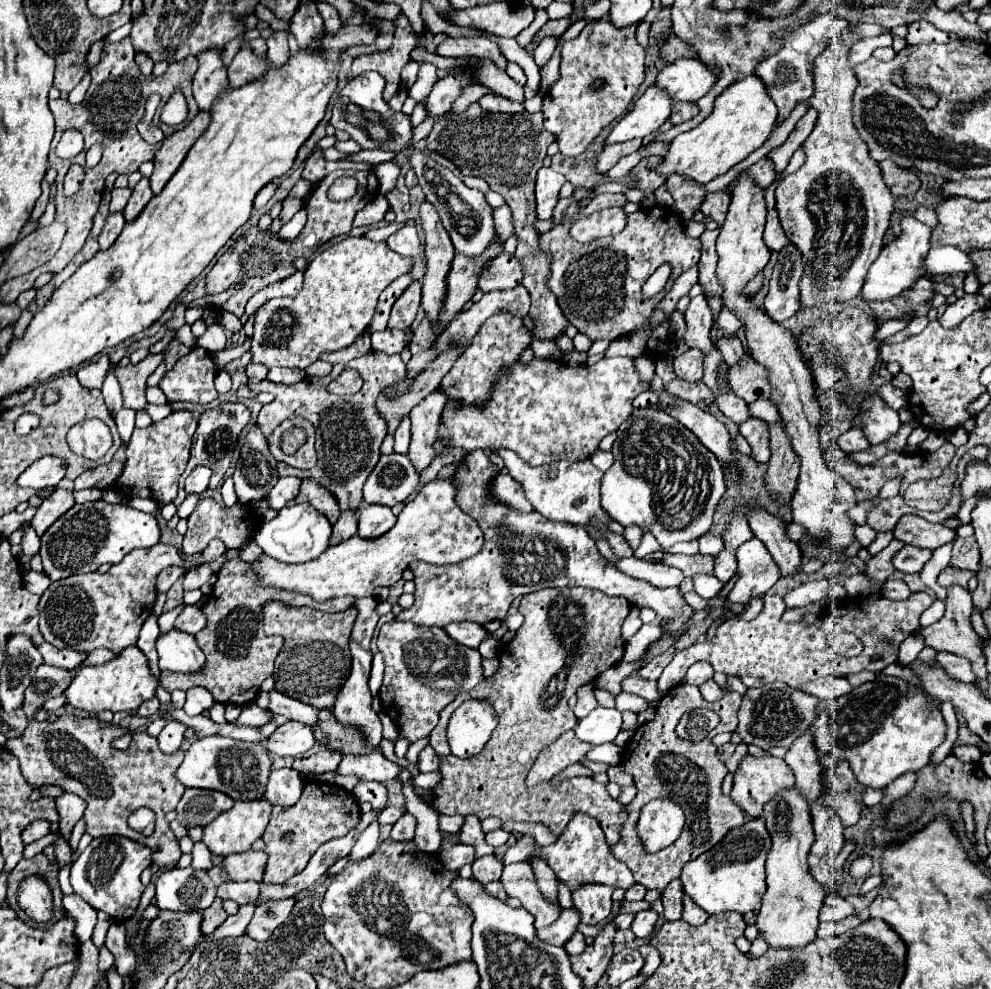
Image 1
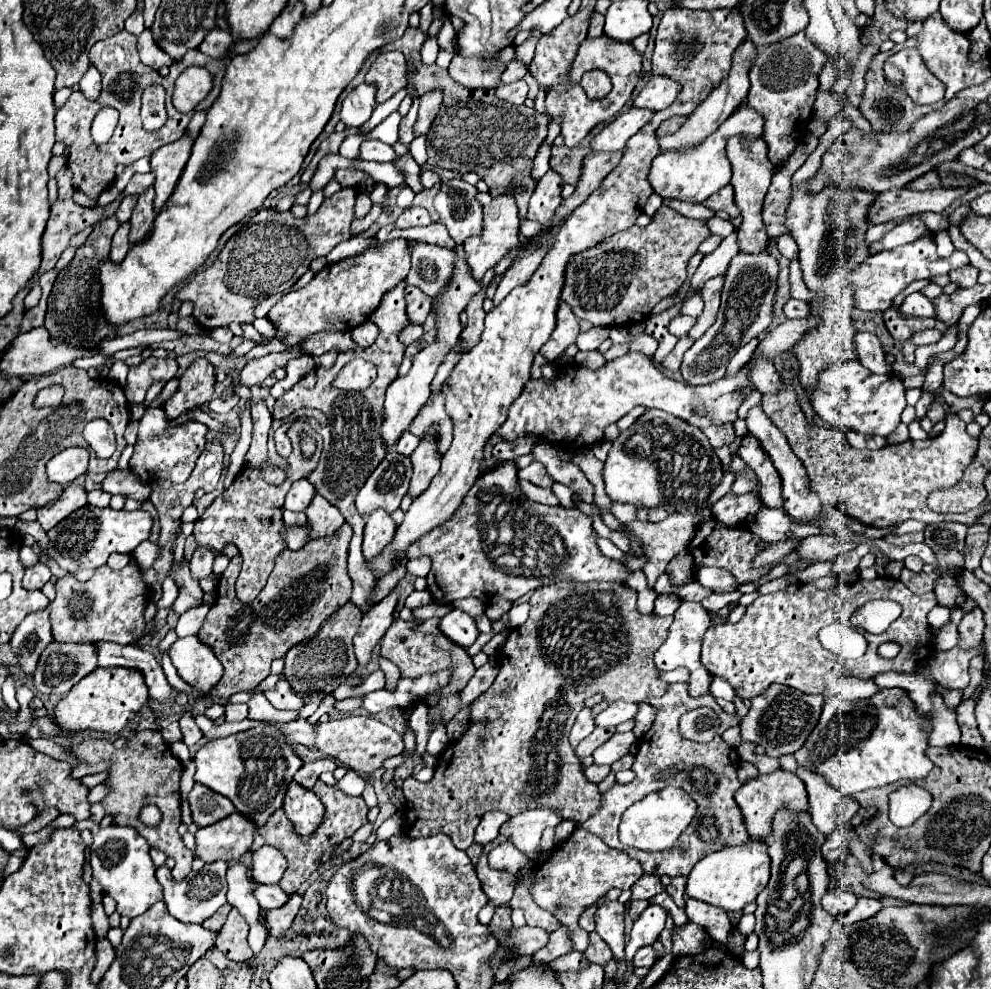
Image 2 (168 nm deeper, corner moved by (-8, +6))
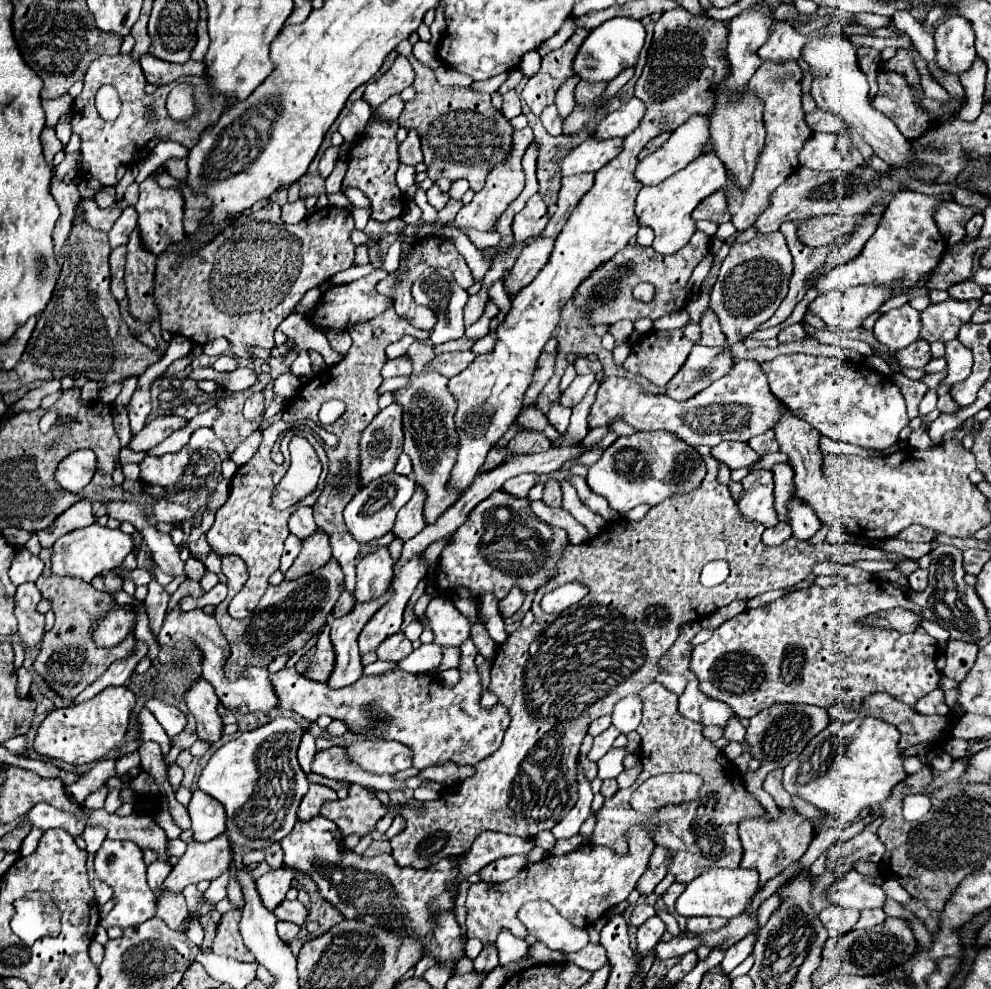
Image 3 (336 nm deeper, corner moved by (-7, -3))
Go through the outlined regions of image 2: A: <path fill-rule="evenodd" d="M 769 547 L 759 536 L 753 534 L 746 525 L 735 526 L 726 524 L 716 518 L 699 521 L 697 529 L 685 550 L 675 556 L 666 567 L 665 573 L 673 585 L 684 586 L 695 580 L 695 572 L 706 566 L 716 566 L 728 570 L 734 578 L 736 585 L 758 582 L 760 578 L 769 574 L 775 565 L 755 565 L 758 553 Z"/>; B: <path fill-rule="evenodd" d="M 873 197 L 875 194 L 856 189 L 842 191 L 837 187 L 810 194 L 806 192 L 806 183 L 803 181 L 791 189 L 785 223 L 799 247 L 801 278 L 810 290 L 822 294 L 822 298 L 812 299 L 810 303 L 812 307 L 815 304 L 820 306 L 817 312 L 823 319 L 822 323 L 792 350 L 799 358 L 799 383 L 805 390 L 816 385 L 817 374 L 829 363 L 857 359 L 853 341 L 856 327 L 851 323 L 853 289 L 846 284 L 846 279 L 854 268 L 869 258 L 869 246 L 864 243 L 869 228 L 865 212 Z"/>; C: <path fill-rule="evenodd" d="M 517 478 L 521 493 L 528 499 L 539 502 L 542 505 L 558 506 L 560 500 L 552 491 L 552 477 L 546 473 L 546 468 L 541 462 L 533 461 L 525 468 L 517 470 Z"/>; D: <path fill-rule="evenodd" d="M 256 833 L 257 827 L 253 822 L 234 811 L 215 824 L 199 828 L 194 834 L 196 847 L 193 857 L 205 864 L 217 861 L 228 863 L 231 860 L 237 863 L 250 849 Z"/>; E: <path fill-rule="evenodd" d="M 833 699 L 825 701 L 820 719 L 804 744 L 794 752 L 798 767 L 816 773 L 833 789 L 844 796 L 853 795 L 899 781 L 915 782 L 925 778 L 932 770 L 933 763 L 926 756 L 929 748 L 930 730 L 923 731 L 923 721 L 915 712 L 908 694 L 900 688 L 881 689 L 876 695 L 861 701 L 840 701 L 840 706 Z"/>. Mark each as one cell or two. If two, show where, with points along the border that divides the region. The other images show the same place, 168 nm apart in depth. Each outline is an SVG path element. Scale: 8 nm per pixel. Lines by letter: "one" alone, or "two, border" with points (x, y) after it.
A: two, border (687, 547), (687, 553), (691, 558), (690, 573), (678, 585)
B: one
C: two, border (519, 480), (524, 479), (541, 487), (550, 488)
D: one
E: one

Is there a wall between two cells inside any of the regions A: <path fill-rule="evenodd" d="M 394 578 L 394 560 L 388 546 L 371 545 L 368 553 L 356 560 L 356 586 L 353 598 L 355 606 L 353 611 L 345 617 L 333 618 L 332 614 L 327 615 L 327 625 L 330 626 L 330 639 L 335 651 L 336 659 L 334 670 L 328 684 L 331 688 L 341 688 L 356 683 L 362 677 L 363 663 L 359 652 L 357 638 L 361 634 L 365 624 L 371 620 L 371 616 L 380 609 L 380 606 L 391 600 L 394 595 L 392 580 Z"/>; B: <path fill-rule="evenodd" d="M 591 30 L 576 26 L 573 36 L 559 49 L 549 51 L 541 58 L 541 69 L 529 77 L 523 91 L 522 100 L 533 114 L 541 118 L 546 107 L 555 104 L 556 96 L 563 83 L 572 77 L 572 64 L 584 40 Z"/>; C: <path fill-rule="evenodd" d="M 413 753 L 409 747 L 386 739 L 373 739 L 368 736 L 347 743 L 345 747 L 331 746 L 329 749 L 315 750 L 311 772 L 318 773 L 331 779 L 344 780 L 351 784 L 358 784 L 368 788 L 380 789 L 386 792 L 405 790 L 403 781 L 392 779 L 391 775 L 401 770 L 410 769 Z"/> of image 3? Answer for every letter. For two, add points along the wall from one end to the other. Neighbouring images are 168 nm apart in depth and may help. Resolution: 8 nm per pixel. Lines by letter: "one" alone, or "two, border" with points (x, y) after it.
A: two, border (390, 582), (384, 592), (378, 597), (355, 602)
B: one
C: two, border (342, 748), (341, 750), (344, 755), (357, 766), (370, 773), (388, 774), (390, 776)

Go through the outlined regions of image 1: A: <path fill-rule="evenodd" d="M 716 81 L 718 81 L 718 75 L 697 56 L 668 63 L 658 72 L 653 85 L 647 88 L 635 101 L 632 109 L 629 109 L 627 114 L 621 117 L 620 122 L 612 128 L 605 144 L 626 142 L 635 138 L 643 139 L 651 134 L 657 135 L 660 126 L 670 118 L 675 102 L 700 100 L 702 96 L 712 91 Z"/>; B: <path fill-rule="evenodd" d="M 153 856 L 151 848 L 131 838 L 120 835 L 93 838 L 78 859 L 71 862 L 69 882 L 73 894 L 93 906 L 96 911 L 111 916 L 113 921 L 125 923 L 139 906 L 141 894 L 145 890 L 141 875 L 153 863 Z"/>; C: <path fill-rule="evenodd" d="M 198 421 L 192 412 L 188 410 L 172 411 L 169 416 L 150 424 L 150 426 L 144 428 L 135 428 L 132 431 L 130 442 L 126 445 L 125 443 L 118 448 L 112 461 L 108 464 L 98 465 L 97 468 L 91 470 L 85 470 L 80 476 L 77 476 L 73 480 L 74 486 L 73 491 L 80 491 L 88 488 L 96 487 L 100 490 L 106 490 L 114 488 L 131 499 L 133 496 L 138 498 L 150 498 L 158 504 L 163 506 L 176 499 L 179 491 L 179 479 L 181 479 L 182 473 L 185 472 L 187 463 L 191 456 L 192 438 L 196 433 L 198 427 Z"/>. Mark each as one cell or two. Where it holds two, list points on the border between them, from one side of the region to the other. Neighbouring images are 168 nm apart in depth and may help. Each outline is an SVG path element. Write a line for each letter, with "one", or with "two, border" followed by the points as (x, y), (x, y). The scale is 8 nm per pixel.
A: two, border (653, 85), (657, 84), (663, 87), (675, 101)
B: one
C: two, border (127, 445), (125, 450), (126, 459), (122, 471), (112, 487)

